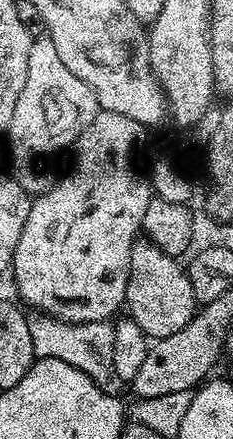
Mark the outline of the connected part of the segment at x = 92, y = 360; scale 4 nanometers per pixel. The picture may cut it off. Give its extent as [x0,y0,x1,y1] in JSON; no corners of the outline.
[30,313,124,395]

